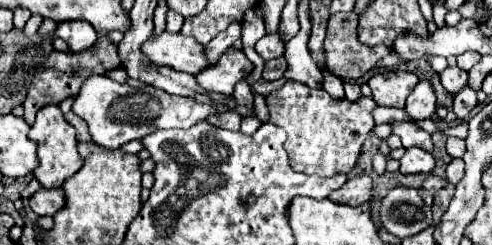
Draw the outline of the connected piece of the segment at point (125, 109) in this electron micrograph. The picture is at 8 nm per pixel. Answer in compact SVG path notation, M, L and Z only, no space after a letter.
M93 75L91 79L87 79L87 83L83 83L79 95L75 97L73 113L89 125L89 135L93 143L105 149L119 149L133 139L143 139L155 133L157 129L189 129L201 121L207 121L209 115L235 109L235 105L235 99L231 99L227 105L221 101L199 103L193 97L171 95L157 87L143 87L141 91L131 85L121 85L105 75Z

